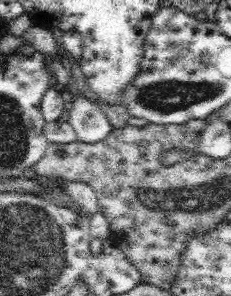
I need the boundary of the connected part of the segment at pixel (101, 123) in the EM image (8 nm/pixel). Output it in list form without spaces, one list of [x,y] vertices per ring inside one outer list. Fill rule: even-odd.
[[[79,93],[68,105],[66,119],[75,130],[77,140],[97,143],[113,132],[113,126],[98,104]]]

